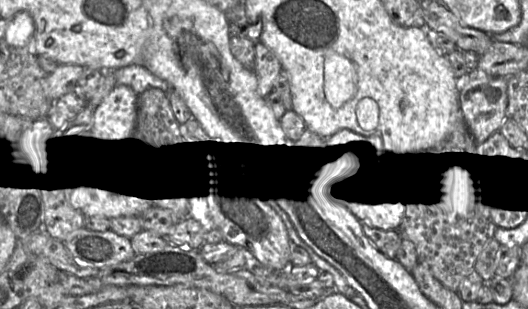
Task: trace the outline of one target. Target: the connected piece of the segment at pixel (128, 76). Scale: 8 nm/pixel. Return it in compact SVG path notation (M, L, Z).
M130 65L115 71L115 79L118 85L126 85L139 95L150 88L159 88L164 91L168 98L171 86L164 80L153 75L141 65Z

